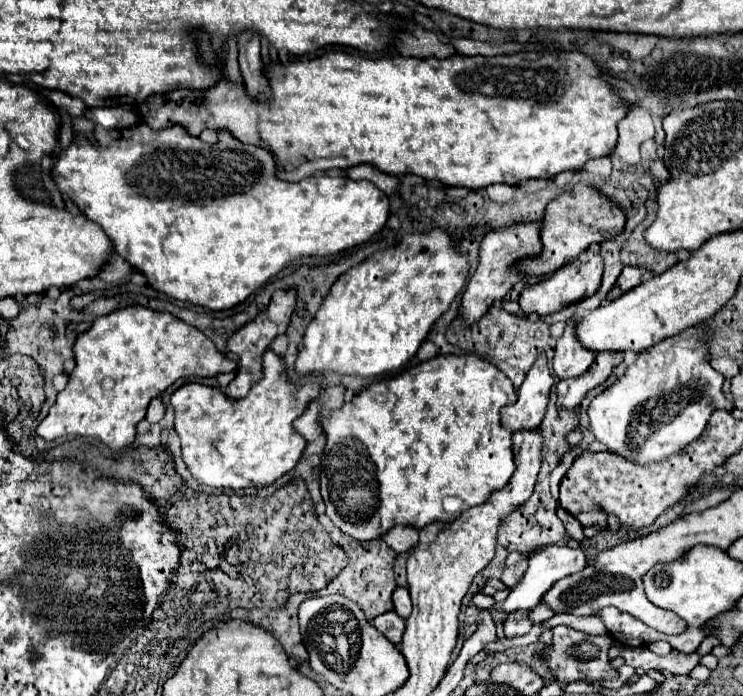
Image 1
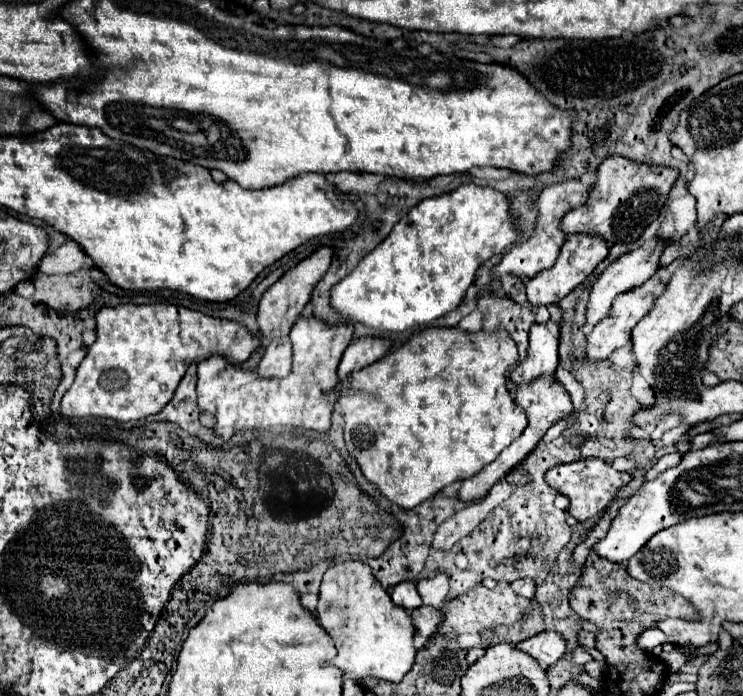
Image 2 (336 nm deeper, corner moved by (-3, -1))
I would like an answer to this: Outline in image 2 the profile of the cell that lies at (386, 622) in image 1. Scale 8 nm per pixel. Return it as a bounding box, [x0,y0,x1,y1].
[410,606,442,636]

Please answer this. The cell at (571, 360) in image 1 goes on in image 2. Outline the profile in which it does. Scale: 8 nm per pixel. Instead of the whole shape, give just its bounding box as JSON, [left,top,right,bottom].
[584,242,668,330]

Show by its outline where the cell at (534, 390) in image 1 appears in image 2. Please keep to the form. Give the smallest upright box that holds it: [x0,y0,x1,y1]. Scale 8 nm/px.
[512,306,562,384]

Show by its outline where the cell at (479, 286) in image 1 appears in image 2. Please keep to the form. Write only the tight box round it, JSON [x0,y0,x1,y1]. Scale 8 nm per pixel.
[492,180,588,280]

